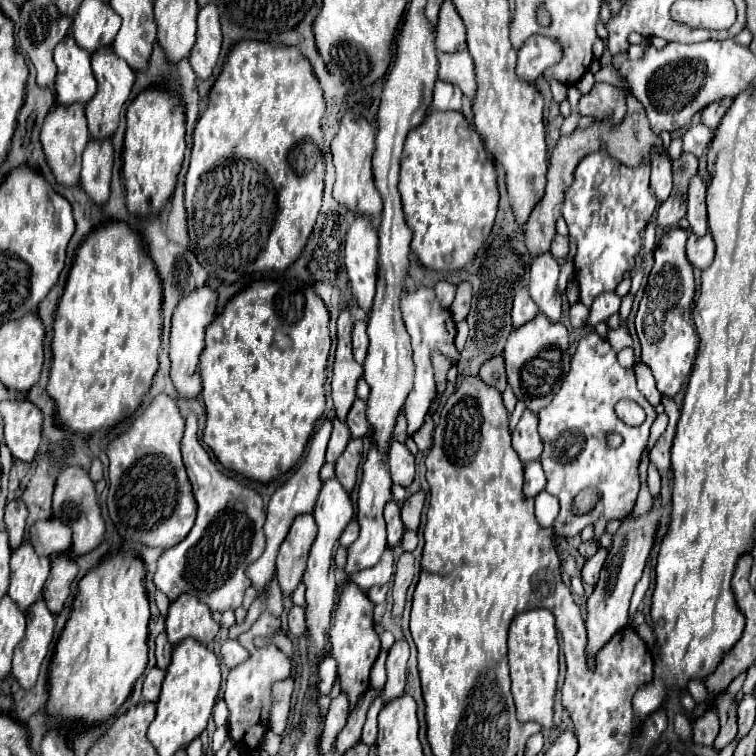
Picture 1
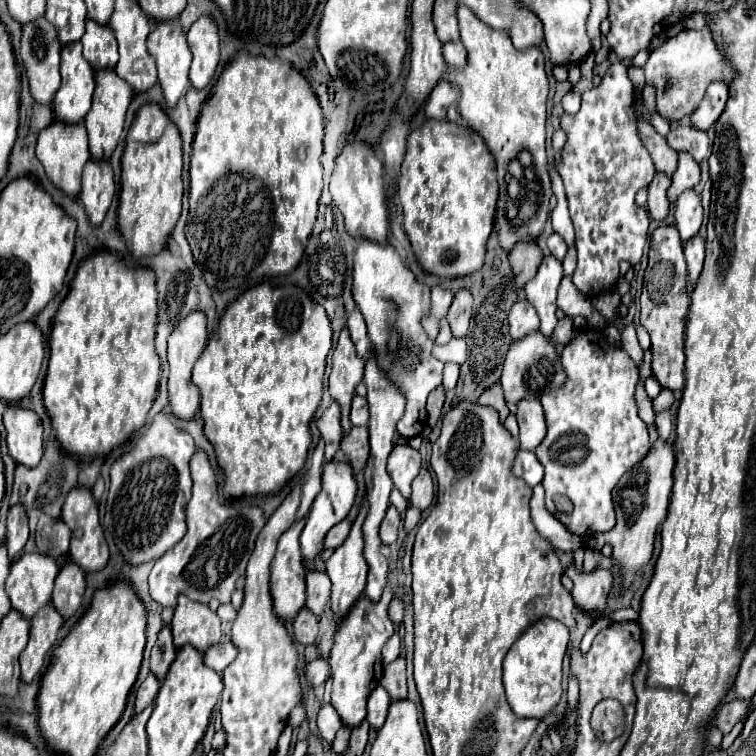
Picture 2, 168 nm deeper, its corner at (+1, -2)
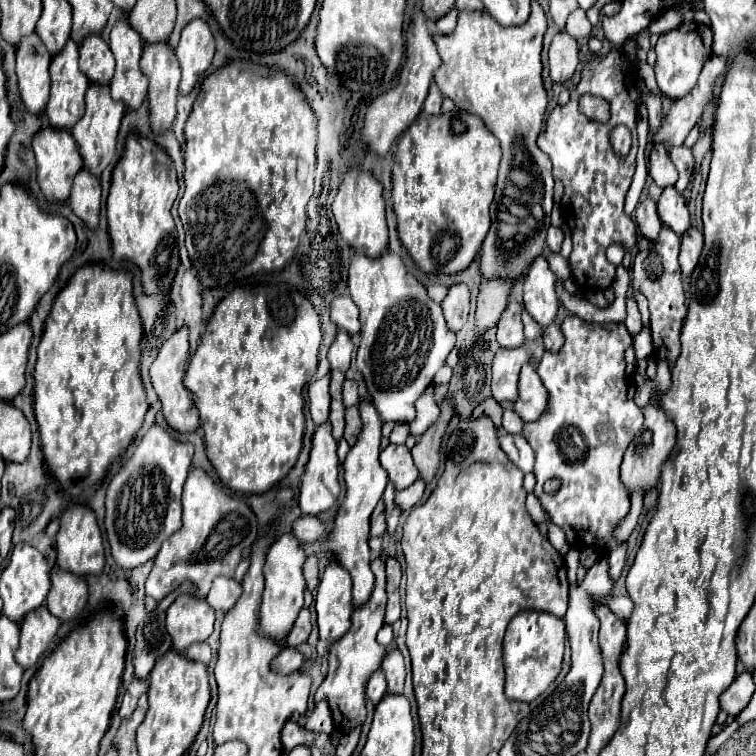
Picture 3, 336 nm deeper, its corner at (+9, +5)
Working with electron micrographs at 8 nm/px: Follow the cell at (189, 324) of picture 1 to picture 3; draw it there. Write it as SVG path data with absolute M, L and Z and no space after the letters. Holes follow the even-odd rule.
M181 327L161 345L157 359L151 365L151 383L163 405L161 411L165 415L167 423L177 431L195 431L199 425L199 413L195 409L193 395L183 385L187 363L189 363L189 329Z

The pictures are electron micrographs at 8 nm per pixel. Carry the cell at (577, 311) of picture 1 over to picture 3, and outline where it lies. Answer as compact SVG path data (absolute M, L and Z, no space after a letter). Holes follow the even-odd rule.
M549 325L543 333L543 341L545 341L545 349L547 351L559 351L563 347L563 333L559 329L559 325Z

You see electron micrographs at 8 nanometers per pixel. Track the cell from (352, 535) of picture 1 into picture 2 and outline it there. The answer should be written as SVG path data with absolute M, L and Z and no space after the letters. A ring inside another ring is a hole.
M343 520L343 522L339 522L337 526L333 526L333 528L329 530L329 534L325 534L323 550L329 550L329 548L335 550L335 548L347 538L349 530L351 530L351 522L349 522L349 520Z

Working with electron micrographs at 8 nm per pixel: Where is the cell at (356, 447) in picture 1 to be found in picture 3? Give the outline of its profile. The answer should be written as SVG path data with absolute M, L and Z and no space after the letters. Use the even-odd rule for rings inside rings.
M357 405L349 407L345 411L345 423L347 423L347 427L345 427L343 439L349 443L349 447L353 447L359 439L359 433L361 433L361 417L359 417L359 407Z

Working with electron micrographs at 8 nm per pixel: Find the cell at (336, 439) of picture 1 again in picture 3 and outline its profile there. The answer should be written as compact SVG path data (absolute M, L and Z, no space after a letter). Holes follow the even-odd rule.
M329 375L309 385L309 411L315 427L329 421Z

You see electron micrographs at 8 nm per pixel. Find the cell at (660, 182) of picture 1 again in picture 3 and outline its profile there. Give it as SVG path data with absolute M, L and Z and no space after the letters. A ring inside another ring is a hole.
M653 199L639 201L639 205L635 209L635 221L647 239L651 239L651 241L657 239L659 229L661 229L661 219L657 213L657 203Z

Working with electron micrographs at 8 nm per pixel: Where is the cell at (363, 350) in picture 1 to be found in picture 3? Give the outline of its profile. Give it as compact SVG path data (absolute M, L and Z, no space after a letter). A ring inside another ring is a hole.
M343 295L331 303L331 319L339 329L347 331L349 335L359 333L359 309L351 301L351 297Z

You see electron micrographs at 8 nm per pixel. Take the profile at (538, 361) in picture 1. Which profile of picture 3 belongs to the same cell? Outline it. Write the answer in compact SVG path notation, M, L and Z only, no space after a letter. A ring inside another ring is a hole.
M525 345L515 349L499 349L493 359L493 397L497 401L517 399L517 379L523 365L535 363L533 355Z

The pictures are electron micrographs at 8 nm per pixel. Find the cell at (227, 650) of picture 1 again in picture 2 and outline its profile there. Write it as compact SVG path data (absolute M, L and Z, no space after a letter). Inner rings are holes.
M225 642L225 644L215 644L211 646L205 654L203 654L203 662L205 666L213 668L215 672L223 672L237 656L237 648L231 644L231 642Z

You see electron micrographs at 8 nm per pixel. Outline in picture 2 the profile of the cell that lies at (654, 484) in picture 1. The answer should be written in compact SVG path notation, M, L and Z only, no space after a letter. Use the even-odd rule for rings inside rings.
M671 408L655 414L655 424L657 424L657 430L659 430L659 436L661 438L669 438L671 434L671 424L673 424L673 418L671 418Z

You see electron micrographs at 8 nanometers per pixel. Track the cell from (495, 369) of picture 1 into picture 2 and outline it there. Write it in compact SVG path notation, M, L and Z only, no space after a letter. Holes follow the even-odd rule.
M499 384L489 386L489 388L479 396L477 402L479 402L481 406L491 406L491 408L495 408L495 410L499 412L499 418L501 418L501 420L505 420L505 418L509 416L509 408L507 408L507 404L505 404L503 390L501 390Z

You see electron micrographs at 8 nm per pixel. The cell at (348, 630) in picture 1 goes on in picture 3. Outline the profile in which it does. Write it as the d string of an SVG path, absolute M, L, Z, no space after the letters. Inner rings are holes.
M376 558L371 561L371 570L375 575L374 590L371 599L357 607L351 615L351 629L331 643L329 647L329 671L325 681L315 693L315 699L327 699L331 707L331 715L337 727L337 733L347 733L355 725L365 721L365 685L371 679L373 671L381 667L381 659L385 655L385 647L381 647L375 637L377 631L383 627L383 615L385 615L385 561Z

